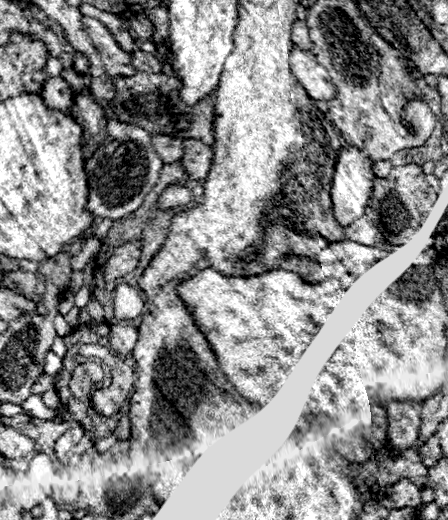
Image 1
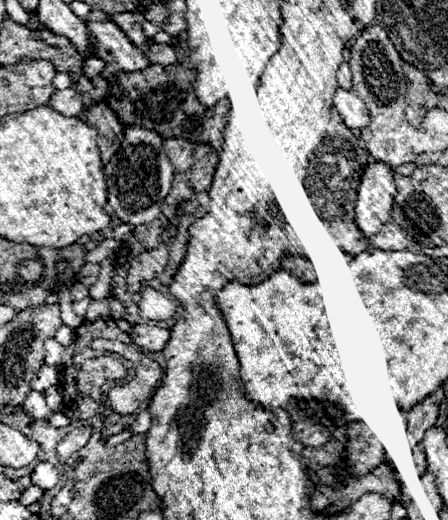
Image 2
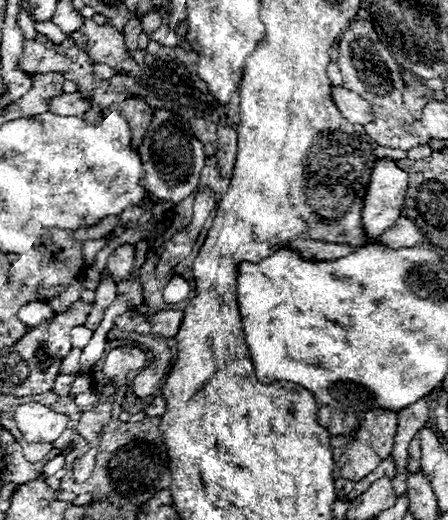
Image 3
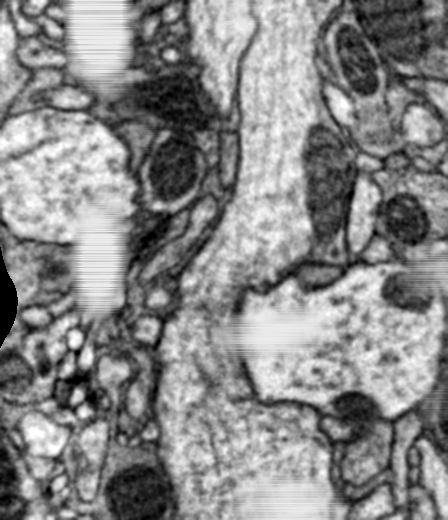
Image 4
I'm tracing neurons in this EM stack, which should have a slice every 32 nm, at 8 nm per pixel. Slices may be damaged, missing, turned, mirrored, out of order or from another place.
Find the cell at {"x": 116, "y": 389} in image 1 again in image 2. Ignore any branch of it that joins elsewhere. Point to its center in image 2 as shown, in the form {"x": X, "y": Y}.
{"x": 129, "y": 397}

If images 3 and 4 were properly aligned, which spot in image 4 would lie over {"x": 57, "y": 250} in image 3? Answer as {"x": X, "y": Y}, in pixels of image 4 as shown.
{"x": 56, "y": 262}

